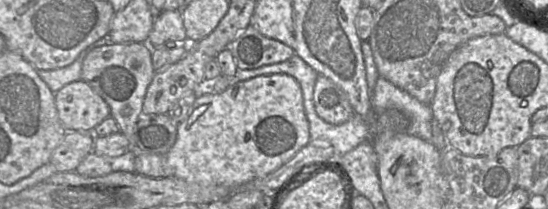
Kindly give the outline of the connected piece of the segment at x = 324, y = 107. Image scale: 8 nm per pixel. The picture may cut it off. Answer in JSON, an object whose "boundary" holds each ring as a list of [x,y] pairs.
{"boundary":[[[320,74],[314,86],[313,103],[318,116],[333,125],[342,124],[355,114],[344,90]]]}

